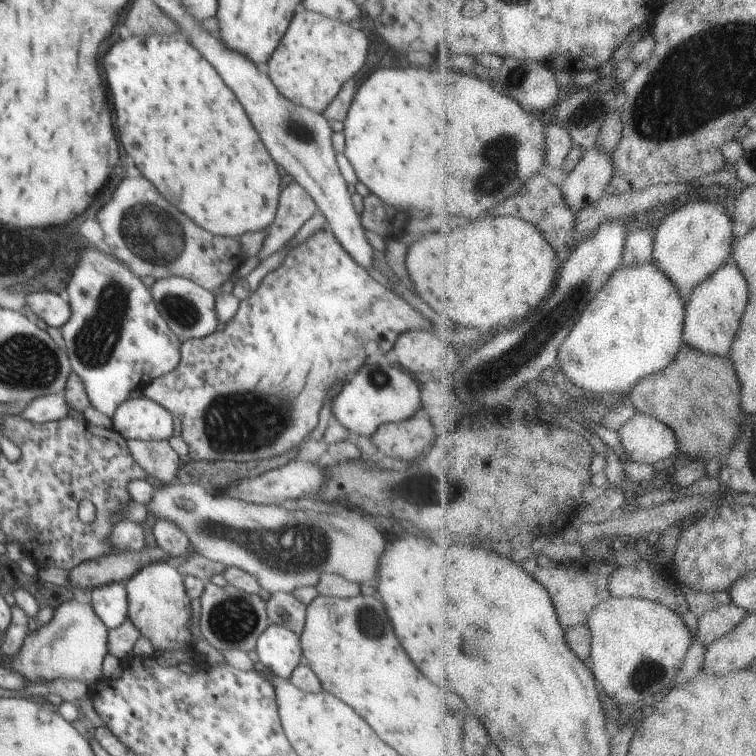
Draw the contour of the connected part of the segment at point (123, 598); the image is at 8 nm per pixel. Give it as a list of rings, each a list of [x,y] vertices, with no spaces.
[[[125,583],[106,584],[100,588],[94,588],[91,593],[92,608],[104,626],[108,630],[122,626],[128,612],[128,594],[126,594]]]

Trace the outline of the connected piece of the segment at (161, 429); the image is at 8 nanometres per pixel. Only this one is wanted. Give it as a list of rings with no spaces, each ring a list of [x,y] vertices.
[[[144,394],[122,401],[112,419],[114,430],[126,440],[160,441],[173,436],[172,414]]]

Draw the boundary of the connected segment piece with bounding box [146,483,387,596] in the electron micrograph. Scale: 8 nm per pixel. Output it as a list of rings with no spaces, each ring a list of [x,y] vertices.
[[[163,484],[154,491],[147,512],[156,518],[174,522],[189,538],[189,546],[199,555],[220,562],[227,567],[236,567],[251,574],[261,588],[274,596],[276,592],[292,593],[300,586],[315,587],[322,574],[334,573],[353,581],[357,586],[375,584],[380,556],[384,554],[387,540],[371,522],[355,511],[333,512],[325,508],[291,511],[274,504],[250,504],[244,500],[230,498],[219,490],[206,489],[200,484]]]

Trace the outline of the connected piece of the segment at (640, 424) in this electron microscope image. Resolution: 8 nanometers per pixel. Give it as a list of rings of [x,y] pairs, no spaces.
[[[635,412],[619,431],[626,454],[634,462],[660,468],[663,460],[676,456],[680,451],[674,428],[649,414]]]

